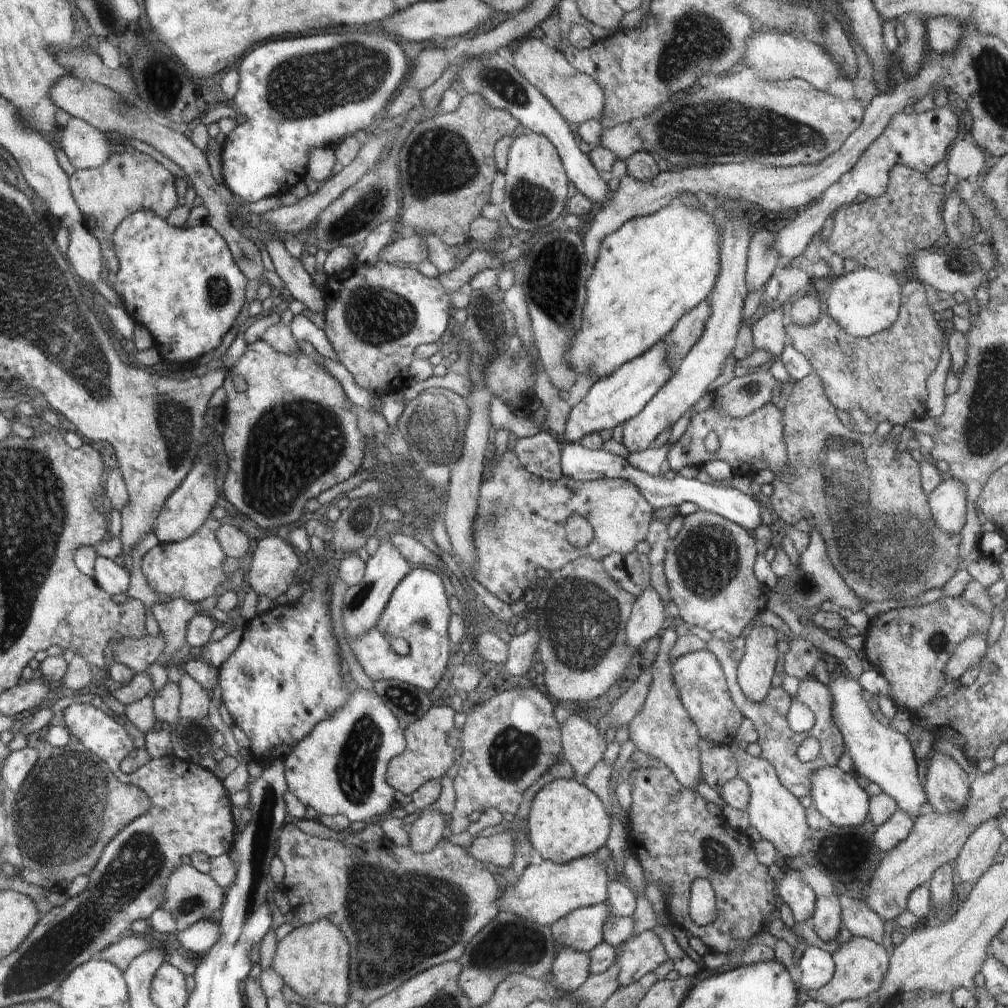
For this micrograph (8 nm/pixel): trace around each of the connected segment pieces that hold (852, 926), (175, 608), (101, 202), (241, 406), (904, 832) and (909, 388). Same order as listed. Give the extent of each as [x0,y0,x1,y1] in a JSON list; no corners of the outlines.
[[837,896,884,944],[153,598,200,656],[69,147,178,273],[219,340,364,532],[874,809,914,852],[785,280,943,427]]

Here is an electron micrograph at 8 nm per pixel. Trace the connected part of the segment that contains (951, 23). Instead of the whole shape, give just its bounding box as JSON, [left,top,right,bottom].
[926,16,964,56]

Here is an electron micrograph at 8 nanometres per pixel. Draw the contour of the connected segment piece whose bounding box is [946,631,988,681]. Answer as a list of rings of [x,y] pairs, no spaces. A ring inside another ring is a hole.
[[[988,631],[986,636],[970,634],[958,644],[948,664],[946,664],[946,680],[960,679],[969,668],[979,667],[984,654],[986,654],[987,636]]]

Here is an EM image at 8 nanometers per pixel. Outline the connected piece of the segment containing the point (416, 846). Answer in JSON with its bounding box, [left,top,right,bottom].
[407,803,448,852]

